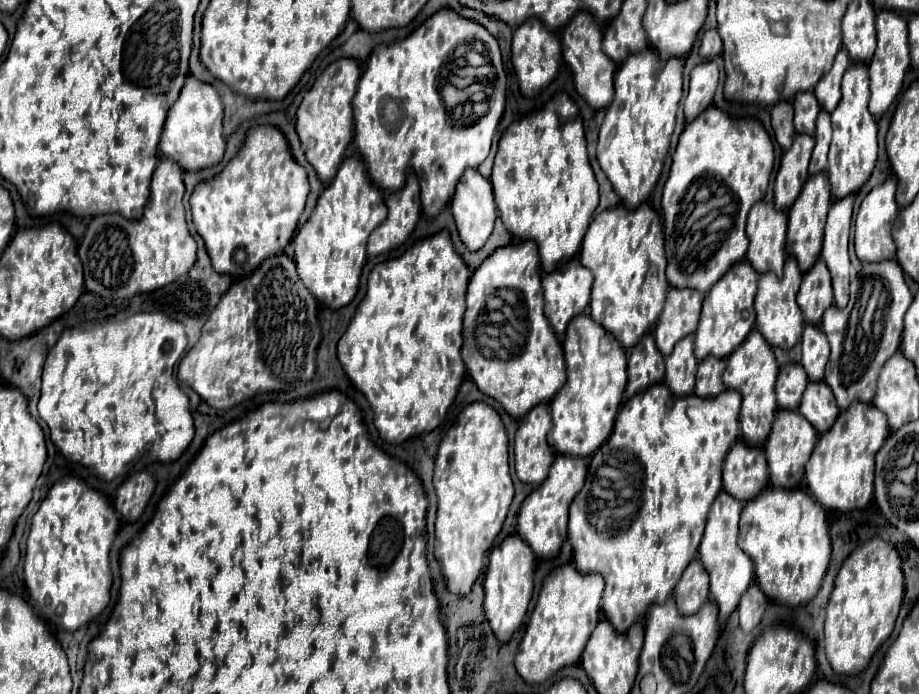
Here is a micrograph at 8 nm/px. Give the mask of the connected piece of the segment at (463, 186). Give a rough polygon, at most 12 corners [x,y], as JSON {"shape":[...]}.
{"shape":[[477,169],[457,183],[451,211],[461,241],[479,251],[495,219],[493,188]]}

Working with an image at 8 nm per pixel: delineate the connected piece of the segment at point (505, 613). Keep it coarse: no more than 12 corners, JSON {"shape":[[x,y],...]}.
{"shape":[[519,535],[491,551],[485,617],[499,643],[523,625],[533,549]]}

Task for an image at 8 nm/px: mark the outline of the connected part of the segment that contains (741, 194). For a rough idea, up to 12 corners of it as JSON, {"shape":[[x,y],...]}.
{"shape":[[711,105],[661,201],[671,287],[745,259],[773,143]]}

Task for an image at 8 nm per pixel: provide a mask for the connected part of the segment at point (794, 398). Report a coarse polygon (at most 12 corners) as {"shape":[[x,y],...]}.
{"shape":[[801,365],[779,371],[775,393],[781,409],[795,411],[809,379]]}

